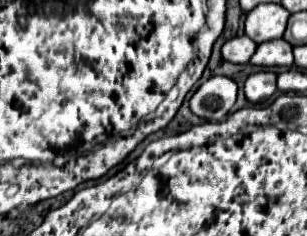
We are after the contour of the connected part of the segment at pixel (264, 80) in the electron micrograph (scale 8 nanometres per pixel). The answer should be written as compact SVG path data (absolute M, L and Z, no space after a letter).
M259 71L259 73L249 75L245 81L245 87L243 87L247 101L255 103L255 105L265 103L277 91L275 79L277 79L277 75L273 71Z

